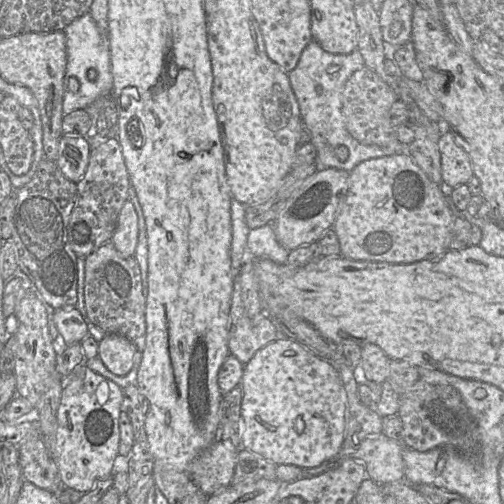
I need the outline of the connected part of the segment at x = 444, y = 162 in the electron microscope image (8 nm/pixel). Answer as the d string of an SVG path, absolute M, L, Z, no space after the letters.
M442 130L439 142L443 188L453 189L467 184L474 175L467 152L456 144L453 134Z

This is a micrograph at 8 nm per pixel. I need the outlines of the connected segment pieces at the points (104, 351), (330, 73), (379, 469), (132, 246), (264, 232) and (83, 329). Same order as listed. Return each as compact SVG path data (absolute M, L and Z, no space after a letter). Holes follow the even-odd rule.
M106 334L98 343L98 358L108 371L125 376L133 366L135 346L124 336Z
M311 40L302 51L295 69L288 73L299 105L301 119L311 132L310 143L317 150L316 164L318 168L336 168L350 173L365 160L396 154L395 150L362 144L347 130L342 112L344 86L351 75L364 66L363 56L357 49L350 54L332 54L323 50L315 40ZM340 145L346 146L349 150L346 161L340 161L335 154L336 147Z
M383 433L365 438L357 447L340 449L339 453L315 468L303 469L302 478L318 476L345 458L360 461L365 466L366 477L383 485L405 479L403 442L390 439Z
M128 199L120 210L117 227L111 238L116 251L123 258L135 254L138 241L138 217L133 203Z
M273 224L250 229L246 247L251 258L266 258L278 264L285 264L290 252L278 242Z
M64 306L51 311L51 321L62 338L62 344L66 346L81 343L89 335L87 325L75 306Z

